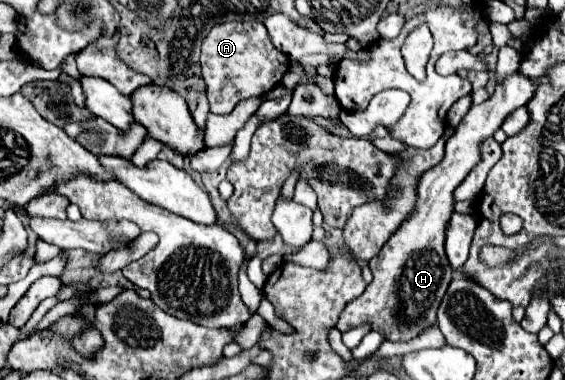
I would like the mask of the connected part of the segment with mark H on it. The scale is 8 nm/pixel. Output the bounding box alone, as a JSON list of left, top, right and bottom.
[337,74,535,342]

